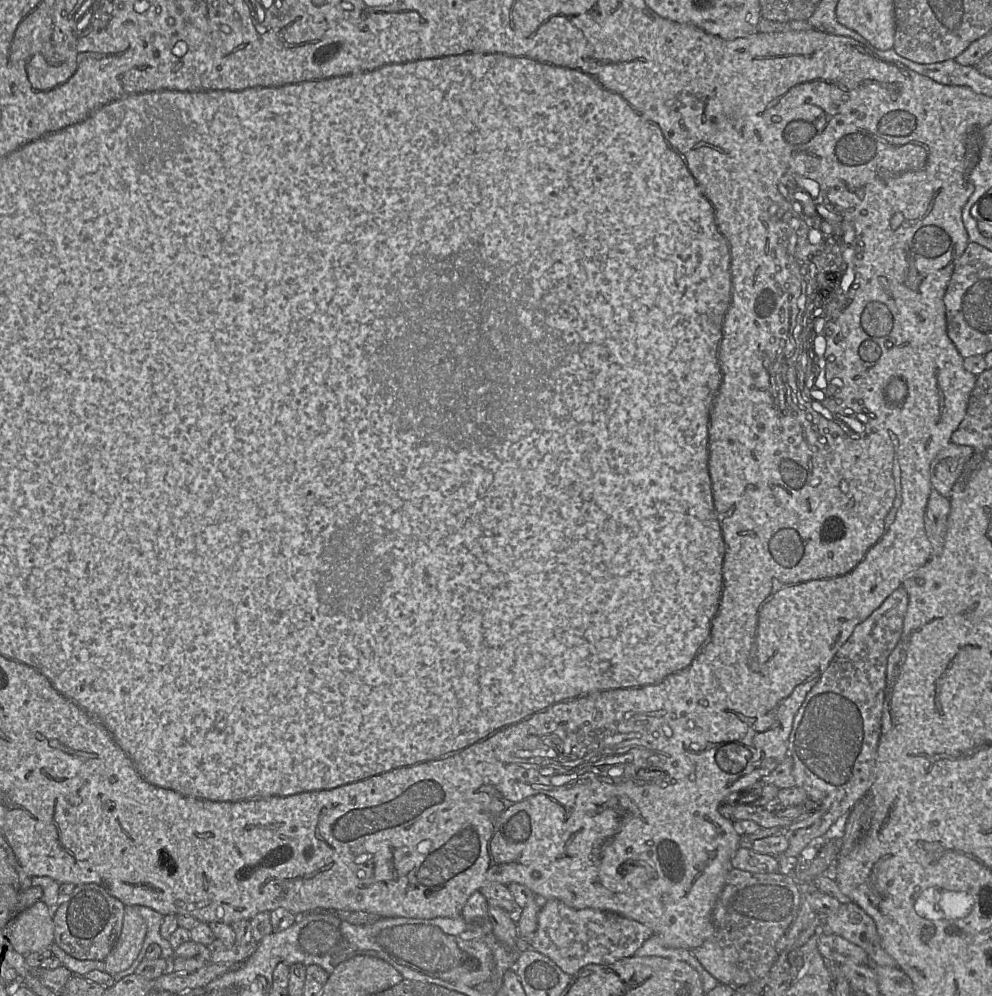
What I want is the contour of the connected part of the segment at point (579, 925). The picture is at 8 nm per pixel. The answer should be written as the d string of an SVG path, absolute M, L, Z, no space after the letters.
M549 899L544 900L542 907L538 914L538 926L537 930L534 934L534 937L532 940L528 942L528 947L530 949L536 950L540 952L541 954L547 956L549 959L551 959L562 971L564 971L566 974L572 976L575 975L581 968L589 965L589 964L611 964L614 963L622 958L630 957L634 955L634 953L637 951L637 949L649 938L653 935L653 931L645 926L644 924L637 922L635 920L623 917L619 914L616 914L614 912L610 911L603 911L603 910L597 910L597 909L591 909L591 908L585 908L585 909L573 909L563 902L557 900L557 899Z

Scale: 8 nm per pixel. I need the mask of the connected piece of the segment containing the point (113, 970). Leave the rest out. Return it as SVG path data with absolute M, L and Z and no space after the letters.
M134 906L125 907L121 934L104 960L105 971L112 976L128 969L138 957L147 933L147 924Z

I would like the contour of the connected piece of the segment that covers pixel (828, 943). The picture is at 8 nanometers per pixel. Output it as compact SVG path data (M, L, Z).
M828 932L819 938L818 950L826 961L857 965L870 963L867 953L862 948L834 933Z

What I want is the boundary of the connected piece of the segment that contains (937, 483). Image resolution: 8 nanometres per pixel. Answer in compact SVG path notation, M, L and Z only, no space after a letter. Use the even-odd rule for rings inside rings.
M951 441L938 452L930 464L932 488L950 499L954 485L973 454L974 449L971 446L955 444Z

